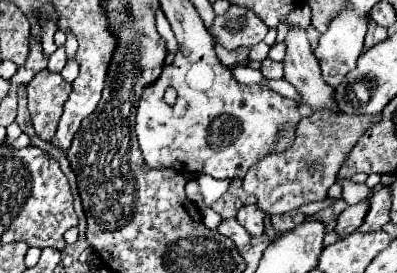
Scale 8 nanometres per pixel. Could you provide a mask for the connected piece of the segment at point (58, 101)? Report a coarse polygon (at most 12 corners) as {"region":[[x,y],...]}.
{"region":[[41,70],[26,86],[37,135],[49,142],[71,82]]}

